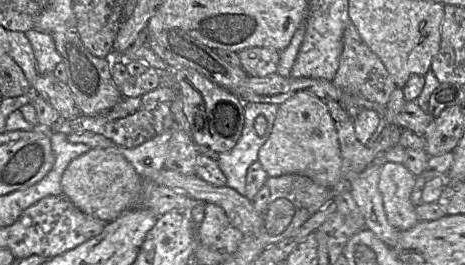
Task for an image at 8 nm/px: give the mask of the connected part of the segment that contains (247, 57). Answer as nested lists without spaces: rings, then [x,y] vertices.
[[[251,47],[237,53],[248,76],[266,77],[278,70],[280,52],[273,48]]]

